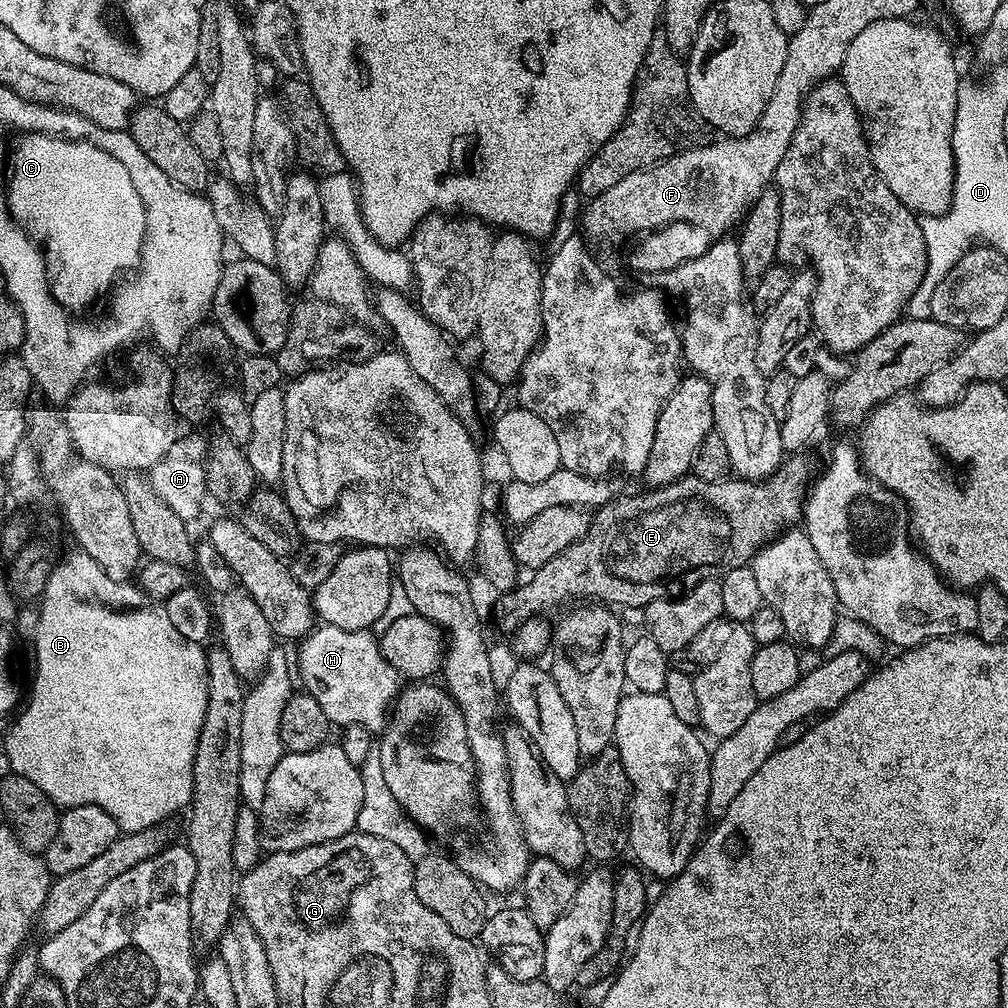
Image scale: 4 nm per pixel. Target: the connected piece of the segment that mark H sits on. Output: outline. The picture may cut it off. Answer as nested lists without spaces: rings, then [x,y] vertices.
[[[324,624],[313,627],[307,636],[299,641],[300,653],[294,656],[294,668],[298,680],[304,683],[303,691],[322,706],[329,725],[340,724],[346,729],[357,724],[371,734],[384,731],[385,723],[390,715],[390,709],[402,688],[401,677],[389,666],[380,653],[380,641],[371,631],[347,632],[338,626]]]

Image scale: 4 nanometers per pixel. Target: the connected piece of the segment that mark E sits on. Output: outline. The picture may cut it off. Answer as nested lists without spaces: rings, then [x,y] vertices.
[[[788,458],[763,482],[739,478],[706,482],[689,474],[672,484],[636,492],[633,496],[613,495],[612,500],[595,509],[586,534],[582,534],[574,546],[566,546],[560,556],[550,558],[546,566],[535,569],[529,575],[532,577],[515,589],[516,612],[528,612],[534,618],[563,600],[644,608],[655,600],[682,596],[703,580],[714,580],[730,570],[747,568],[756,553],[777,533],[801,523],[809,484],[807,466]]]

